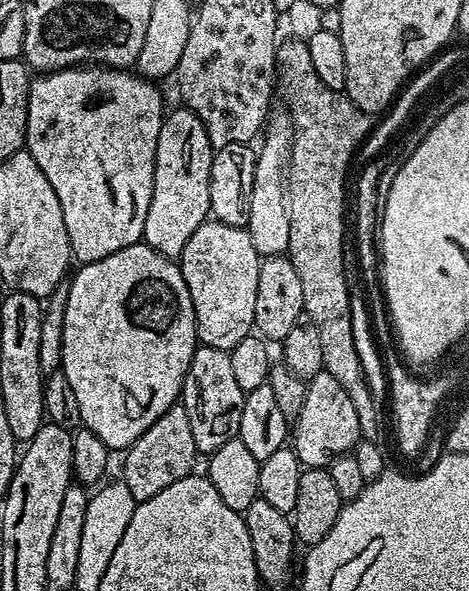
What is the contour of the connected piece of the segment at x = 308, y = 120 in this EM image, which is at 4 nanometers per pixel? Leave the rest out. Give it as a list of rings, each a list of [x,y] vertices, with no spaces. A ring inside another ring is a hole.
[[[307,39],[279,41],[276,49],[278,69],[278,92],[284,95],[283,107],[292,119],[292,153],[287,170],[288,209],[290,210],[290,246],[286,253],[292,261],[298,278],[302,281],[302,298],[307,319],[318,326],[318,335],[322,342],[322,362],[324,371],[334,374],[334,379],[342,385],[342,390],[350,394],[354,410],[358,410],[358,422],[361,433],[372,438],[380,428],[376,417],[378,406],[370,398],[366,374],[362,370],[362,358],[358,358],[358,346],[354,346],[354,322],[350,310],[350,298],[353,293],[348,289],[348,276],[344,273],[344,183],[348,180],[348,167],[353,167],[356,149],[360,147],[368,133],[374,127],[369,113],[354,106],[352,99],[344,92],[335,92],[318,78],[310,59]]]

